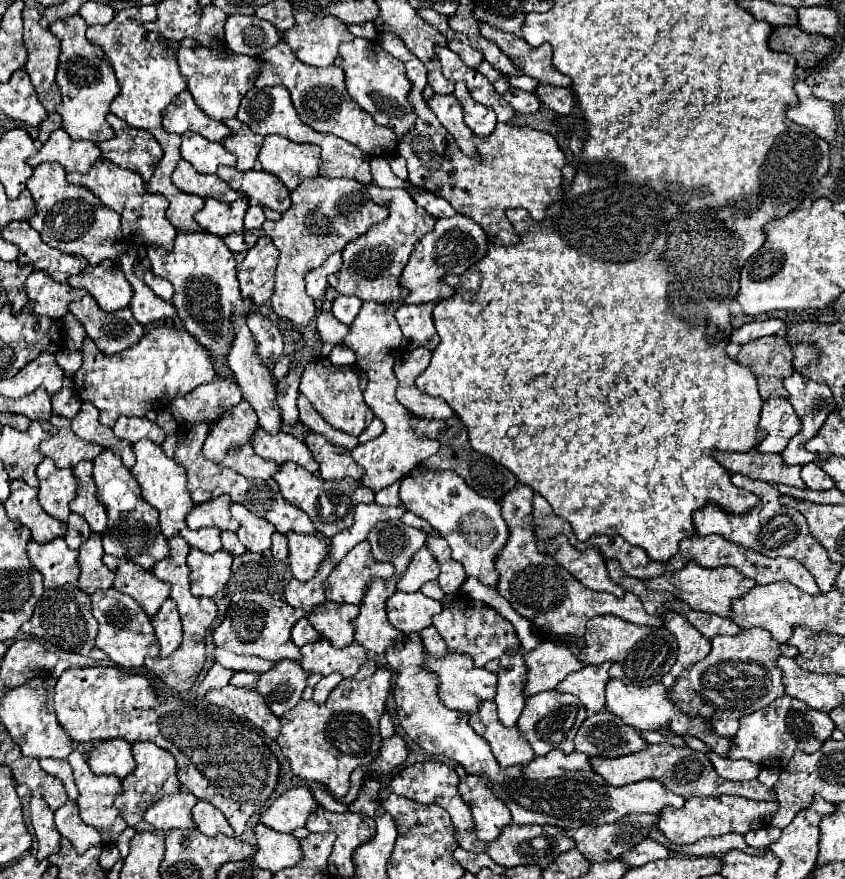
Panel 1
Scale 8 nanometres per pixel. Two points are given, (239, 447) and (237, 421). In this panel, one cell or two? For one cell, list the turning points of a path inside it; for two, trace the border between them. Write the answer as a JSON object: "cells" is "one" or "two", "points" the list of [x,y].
{"cells":"one","points":[[238,434]]}

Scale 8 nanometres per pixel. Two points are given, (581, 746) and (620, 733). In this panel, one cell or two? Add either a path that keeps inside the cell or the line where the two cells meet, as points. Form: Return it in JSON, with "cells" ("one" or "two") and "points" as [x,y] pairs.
{"cells":"one","points":[[588,738]]}

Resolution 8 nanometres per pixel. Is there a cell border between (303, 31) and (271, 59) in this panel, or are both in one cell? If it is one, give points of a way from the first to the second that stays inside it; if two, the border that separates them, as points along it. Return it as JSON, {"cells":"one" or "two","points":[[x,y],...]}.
{"cells":"two","points":[[281,39],[290,46],[298,60],[304,62],[304,64],[317,67],[326,67],[334,64]]}

